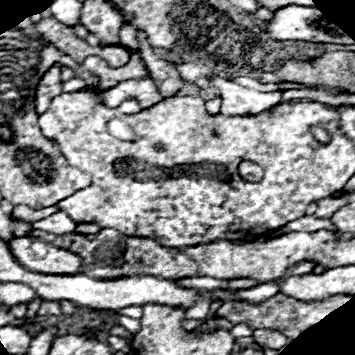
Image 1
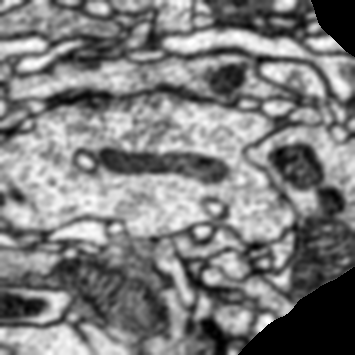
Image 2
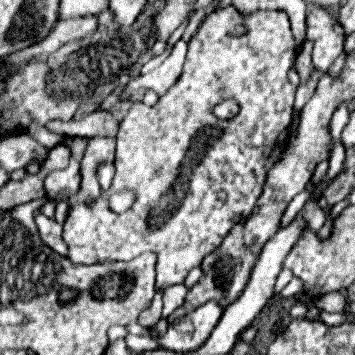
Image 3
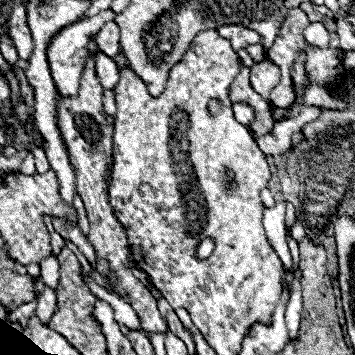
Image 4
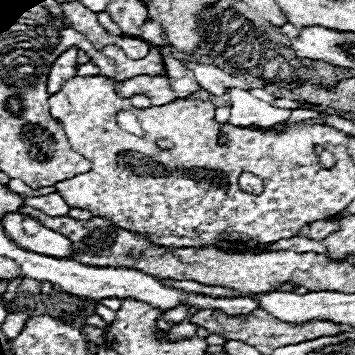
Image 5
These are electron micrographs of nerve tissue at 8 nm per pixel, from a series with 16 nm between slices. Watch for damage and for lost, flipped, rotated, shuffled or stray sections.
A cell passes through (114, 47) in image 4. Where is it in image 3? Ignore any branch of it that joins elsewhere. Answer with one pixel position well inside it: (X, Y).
(150, 317)

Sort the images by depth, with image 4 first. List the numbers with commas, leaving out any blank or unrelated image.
4, 2, 3, 1, 5

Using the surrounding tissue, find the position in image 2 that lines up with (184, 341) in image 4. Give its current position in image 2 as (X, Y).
(0, 120)

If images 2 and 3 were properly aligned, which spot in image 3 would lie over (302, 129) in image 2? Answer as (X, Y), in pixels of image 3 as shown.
(141, 304)

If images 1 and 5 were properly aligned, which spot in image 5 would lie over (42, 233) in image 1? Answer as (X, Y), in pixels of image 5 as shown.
(35, 211)

